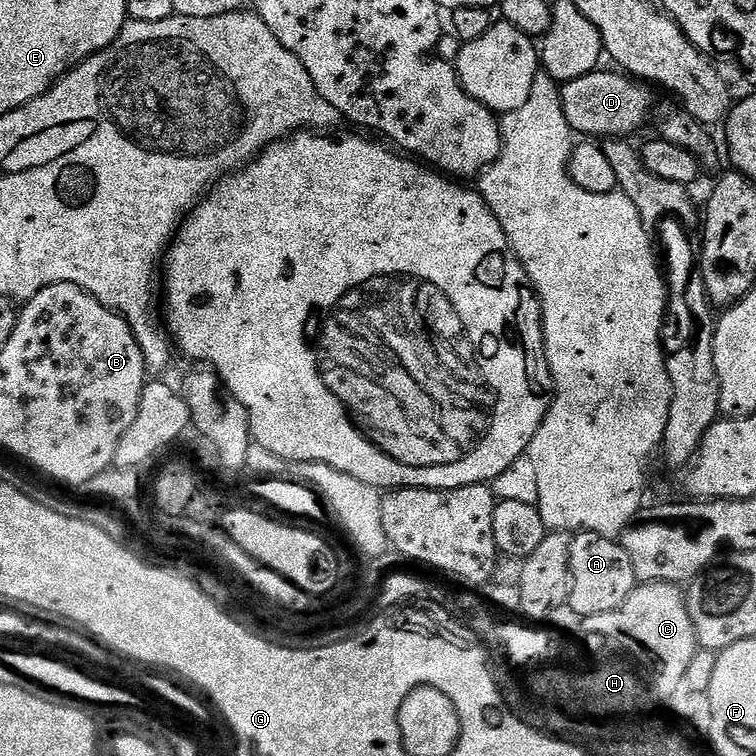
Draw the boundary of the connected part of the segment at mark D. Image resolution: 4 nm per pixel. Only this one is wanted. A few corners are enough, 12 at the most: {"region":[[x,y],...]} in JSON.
{"region":[[597,70],[565,83],[584,138],[632,138],[652,108],[643,83]]}

